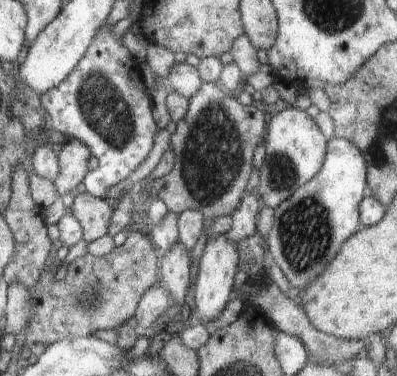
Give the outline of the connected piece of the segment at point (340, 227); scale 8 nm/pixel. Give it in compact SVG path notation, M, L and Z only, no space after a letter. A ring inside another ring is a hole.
M343 138L326 143L326 156L319 173L277 206L269 232L269 254L283 272L297 298L335 259L343 244L360 227L360 203L367 194L367 164L362 151Z

